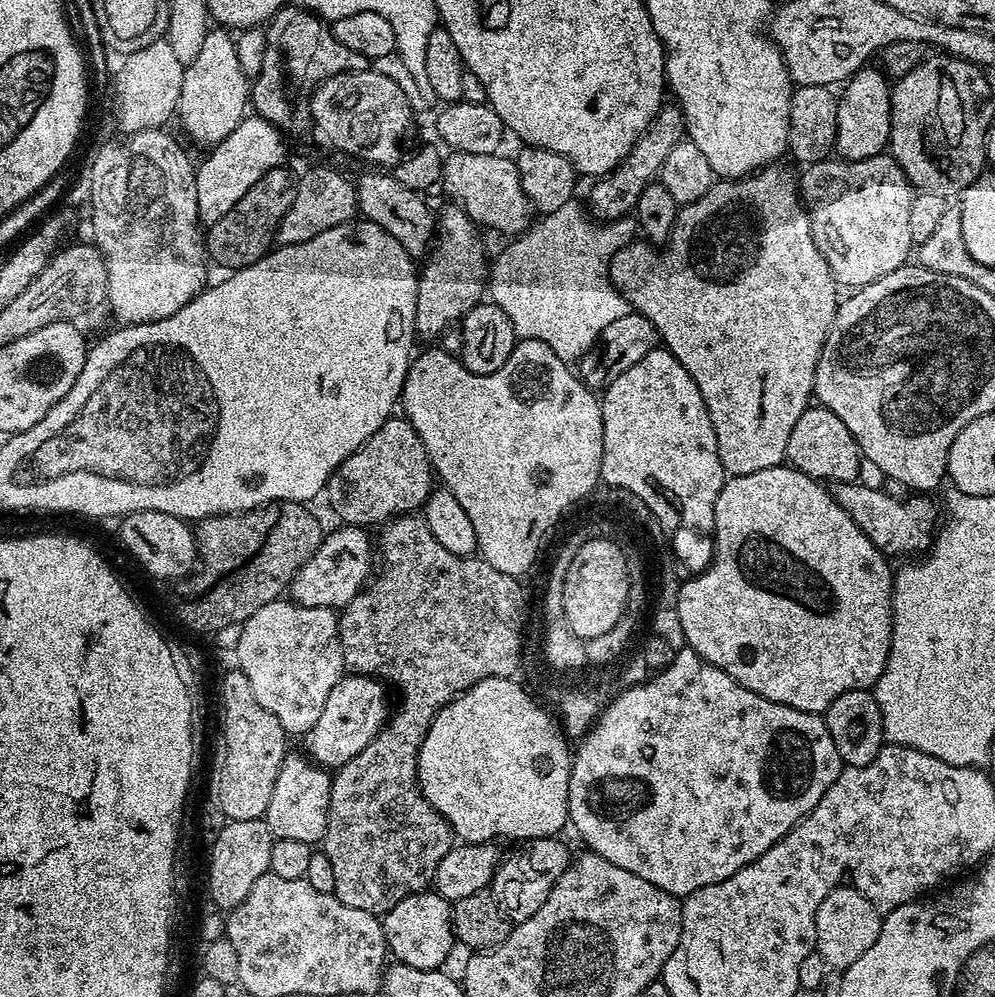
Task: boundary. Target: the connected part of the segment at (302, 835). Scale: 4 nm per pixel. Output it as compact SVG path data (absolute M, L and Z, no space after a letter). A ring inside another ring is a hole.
M285 755L270 794L266 819L275 839L293 839L316 846L324 839L328 825L328 803L332 789L332 776L307 755Z

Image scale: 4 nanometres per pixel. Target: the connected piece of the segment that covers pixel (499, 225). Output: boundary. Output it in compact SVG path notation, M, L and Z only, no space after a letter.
M452 152L444 162L442 188L448 191L452 199L449 201L455 202L481 229L493 228L508 236L504 238L515 238L530 227L530 205L520 185L516 161L509 157L507 160L504 154L487 156Z

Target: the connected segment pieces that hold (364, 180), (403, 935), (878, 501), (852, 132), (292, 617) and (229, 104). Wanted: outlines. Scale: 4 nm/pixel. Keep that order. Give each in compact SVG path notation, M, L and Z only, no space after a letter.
M379 171L369 172L372 173L362 177L360 181L357 179L354 184L359 215L371 224L386 230L390 238L397 240L408 251L409 256L423 257L434 244L434 212L432 216L427 202L424 201L425 197L419 192L402 186L402 182L398 182L395 175L379 176L376 173Z
M435 890L416 892L402 898L402 902L383 913L382 923L389 953L406 966L418 967L419 970L439 969L446 954L450 954L450 946L454 943L452 904L443 900Z
M856 480L850 482L831 481L830 491L834 502L838 502L838 506L842 506L842 510L846 510L846 514L850 514L850 518L854 522L854 526L858 526L858 530L862 530L862 534L866 534L866 538L870 538L870 542L874 542L874 546L879 552L884 553L885 557L904 556L900 558L908 558L911 552L920 552L916 554L927 553L932 546L932 541L938 531L938 504L936 504L924 494L912 494L909 500L899 500L896 496L891 496L888 492L883 492L880 488L871 488L868 484L860 484Z
M865 66L850 77L838 96L835 155L842 160L861 160L881 155L889 147L892 125L890 80L879 67Z
M290 600L270 602L254 612L242 624L240 642L234 651L237 667L250 682L251 689L259 704L274 714L289 735L305 735L322 714L330 692L345 673L342 658L339 617L326 607L303 607Z
M212 30L207 33L202 50L196 59L185 67L178 109L178 120L180 116L180 124L184 127L185 134L196 144L212 144L208 146L220 146L216 144L222 143L243 122L244 111L249 111L250 108L250 76L244 73L244 68L240 65L240 52L236 49L235 42L228 37L231 35L227 31L216 31L220 32Z

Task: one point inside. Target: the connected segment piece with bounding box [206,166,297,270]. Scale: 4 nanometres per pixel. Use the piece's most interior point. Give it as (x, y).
(242, 236)

